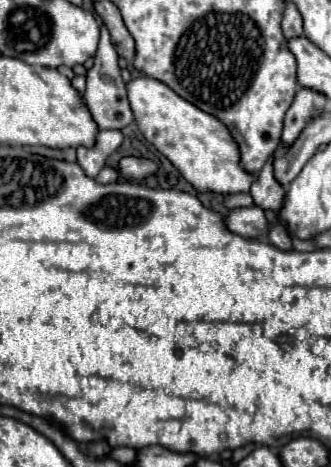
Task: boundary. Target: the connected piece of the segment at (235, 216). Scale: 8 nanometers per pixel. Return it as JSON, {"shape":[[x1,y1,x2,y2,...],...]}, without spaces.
{"shape":[[257,205,247,207,247,209,233,209,225,217,225,223,233,233,241,237,265,239,269,235,269,221,265,217,265,211]]}

